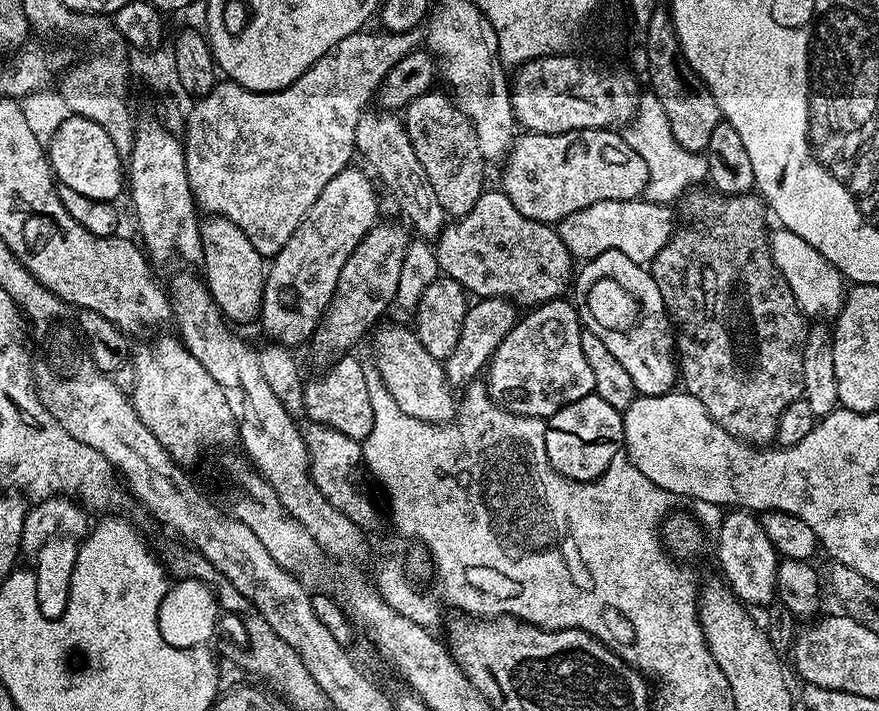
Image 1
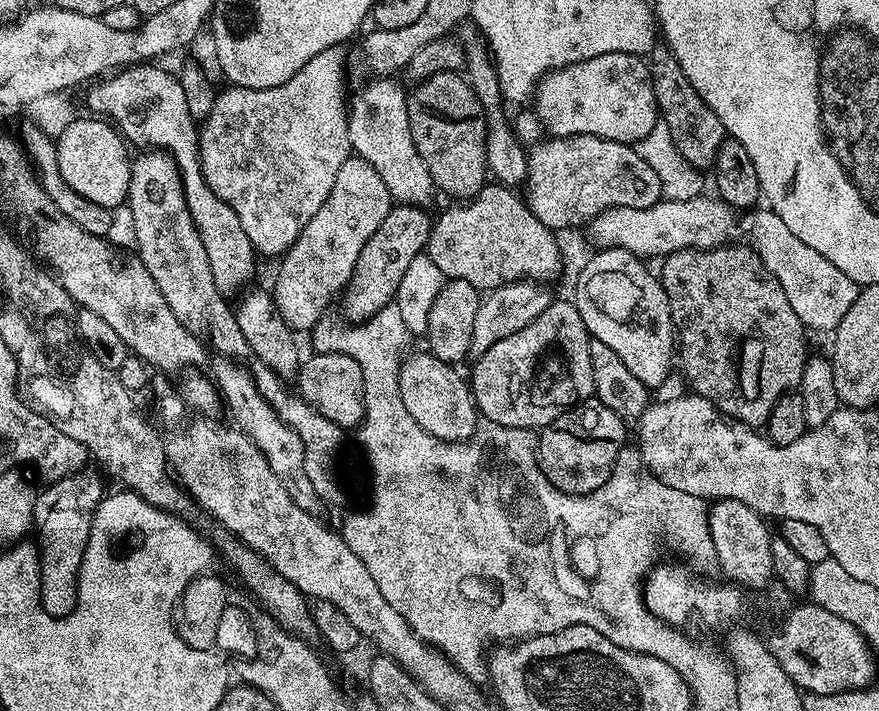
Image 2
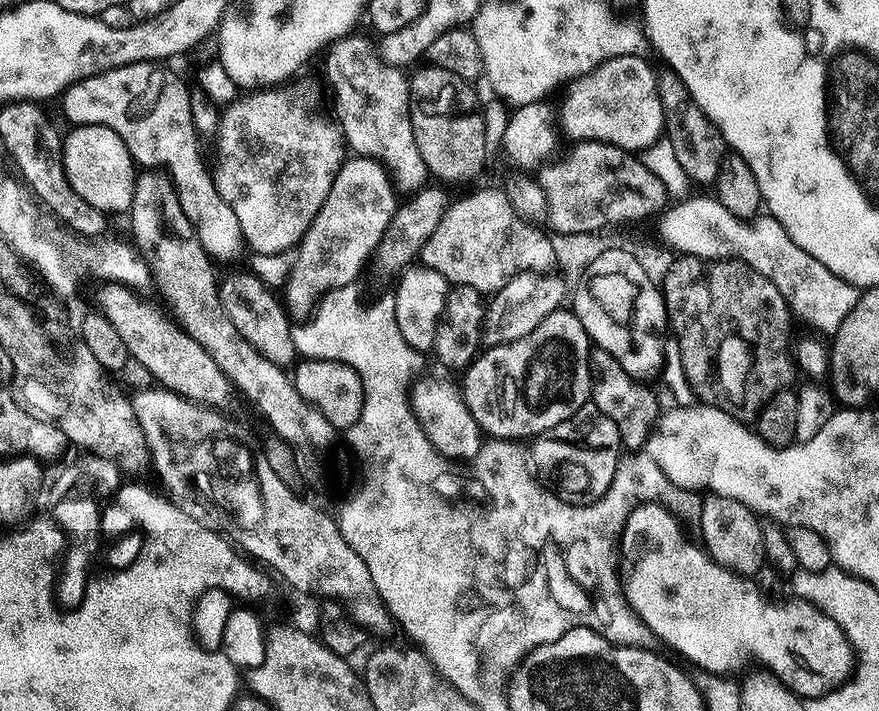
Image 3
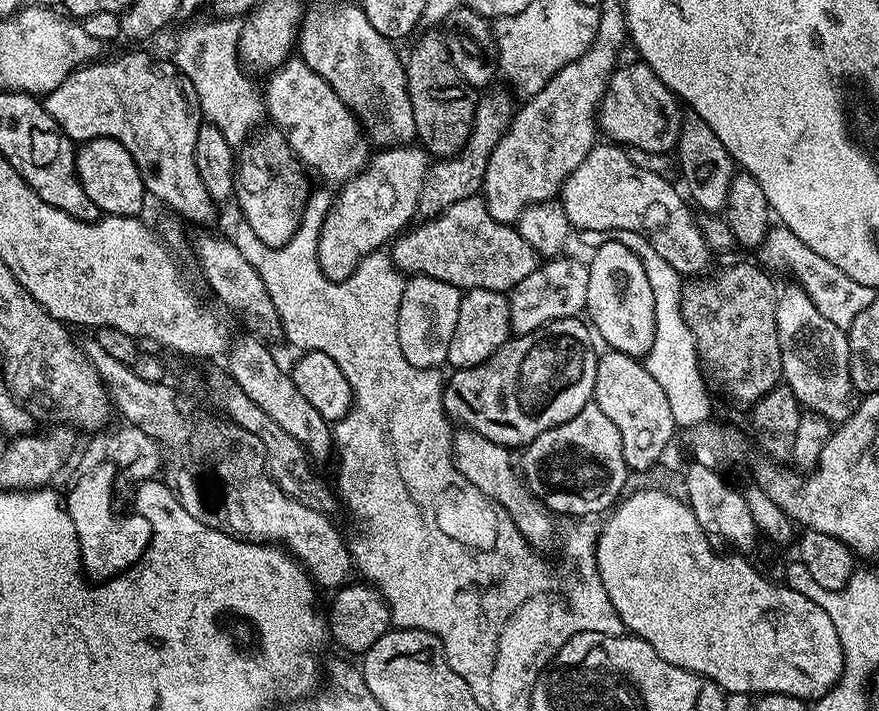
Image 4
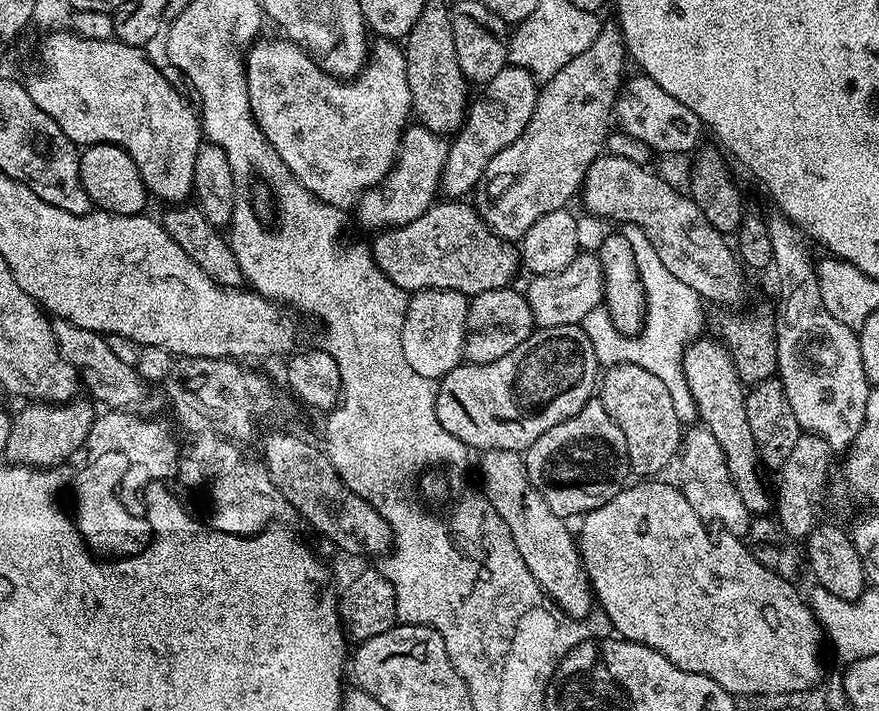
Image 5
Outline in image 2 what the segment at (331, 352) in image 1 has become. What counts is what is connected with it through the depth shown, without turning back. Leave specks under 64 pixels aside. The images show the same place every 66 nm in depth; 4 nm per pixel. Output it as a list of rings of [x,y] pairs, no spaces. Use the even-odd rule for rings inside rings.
[[[396,204],[382,218],[382,226],[374,232],[374,238],[366,242],[362,254],[348,279],[348,287],[343,293],[344,308],[352,318],[371,318],[380,312],[382,307],[391,305],[396,299],[398,282],[402,282],[402,274],[416,256],[427,249],[428,235],[432,233],[433,217],[424,213],[423,207],[415,204]]]

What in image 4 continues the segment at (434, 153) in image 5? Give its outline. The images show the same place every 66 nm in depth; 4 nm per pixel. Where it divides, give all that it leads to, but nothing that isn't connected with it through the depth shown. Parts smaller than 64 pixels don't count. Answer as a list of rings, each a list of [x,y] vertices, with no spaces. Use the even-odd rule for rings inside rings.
[[[392,146],[377,152],[380,153],[377,156],[375,153],[358,175],[335,193],[332,207],[324,219],[316,258],[320,269],[331,280],[345,280],[362,258],[381,251],[401,235],[420,211],[418,198],[428,176],[429,153],[420,146]]]

